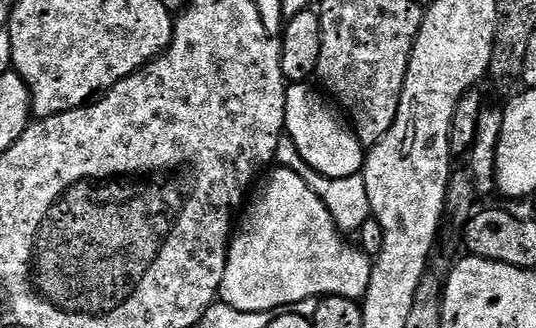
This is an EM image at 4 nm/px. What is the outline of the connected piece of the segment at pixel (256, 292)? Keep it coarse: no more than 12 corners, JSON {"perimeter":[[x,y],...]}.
{"perimeter":[[270,168],[236,222],[219,288],[236,311],[364,298],[304,176]]}

